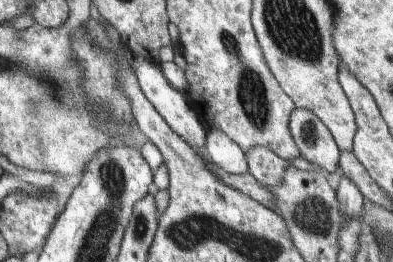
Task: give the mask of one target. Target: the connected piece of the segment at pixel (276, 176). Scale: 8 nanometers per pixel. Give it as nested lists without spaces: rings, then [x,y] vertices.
[[[252,146],[246,152],[245,161],[247,170],[252,178],[255,178],[266,187],[276,186],[284,178],[284,170],[289,167],[286,160],[278,158],[270,150],[262,146]]]

